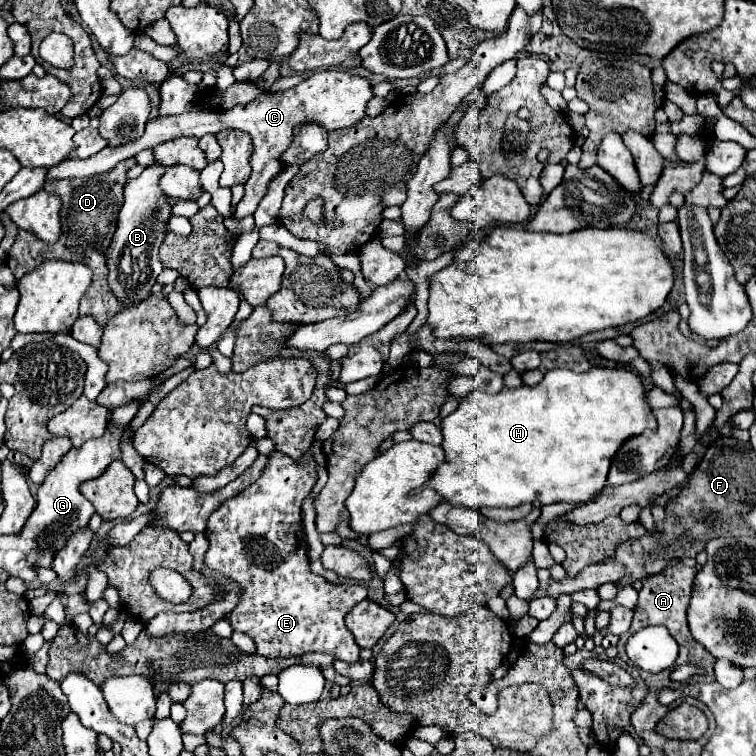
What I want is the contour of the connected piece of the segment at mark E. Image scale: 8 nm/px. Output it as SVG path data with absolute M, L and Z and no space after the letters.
M273 452L263 474L249 488L227 500L219 510L215 510L215 514L211 514L205 530L205 536L209 540L207 566L213 572L229 574L243 588L239 606L225 620L231 622L235 630L245 632L255 640L257 654L267 658L289 658L307 652L325 652L353 664L359 660L359 646L345 626L345 616L353 606L367 598L367 592L359 584L329 584L325 578L309 570L301 502L313 490L315 482L317 472L313 468L311 452L303 456L303 464L295 464L283 452Z

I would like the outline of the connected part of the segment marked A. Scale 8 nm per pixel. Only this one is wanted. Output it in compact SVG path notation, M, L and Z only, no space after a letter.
M667 568L661 574L643 578L641 580L643 588L639 590L639 602L637 602L637 608L635 608L633 624L631 624L631 630L625 634L625 638L629 640L637 630L645 628L645 626L655 626L655 624L665 626L669 630L669 634L675 638L675 642L679 644L677 666L687 664L687 662L695 662L697 666L705 668L707 682L711 682L713 680L715 658L691 636L689 626L687 626L687 618L685 618L685 610L687 610L687 604L689 604L689 594L691 594L691 584L693 584L695 574L697 574L697 568Z

